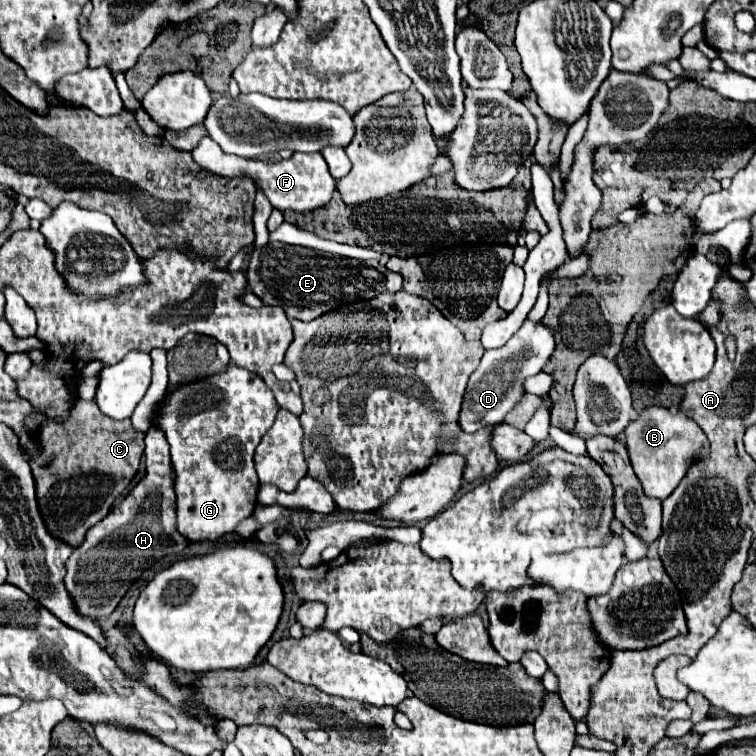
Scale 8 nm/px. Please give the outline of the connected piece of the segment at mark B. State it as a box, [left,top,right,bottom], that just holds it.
[624,406,710,500]

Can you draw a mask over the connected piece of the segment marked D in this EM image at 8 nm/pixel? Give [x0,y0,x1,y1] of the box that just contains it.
[460,318,556,432]

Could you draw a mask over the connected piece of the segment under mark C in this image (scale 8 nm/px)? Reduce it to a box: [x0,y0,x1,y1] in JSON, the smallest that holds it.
[30,400,144,548]

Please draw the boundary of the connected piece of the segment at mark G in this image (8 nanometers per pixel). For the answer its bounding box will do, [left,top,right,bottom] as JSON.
[154,364,278,542]

